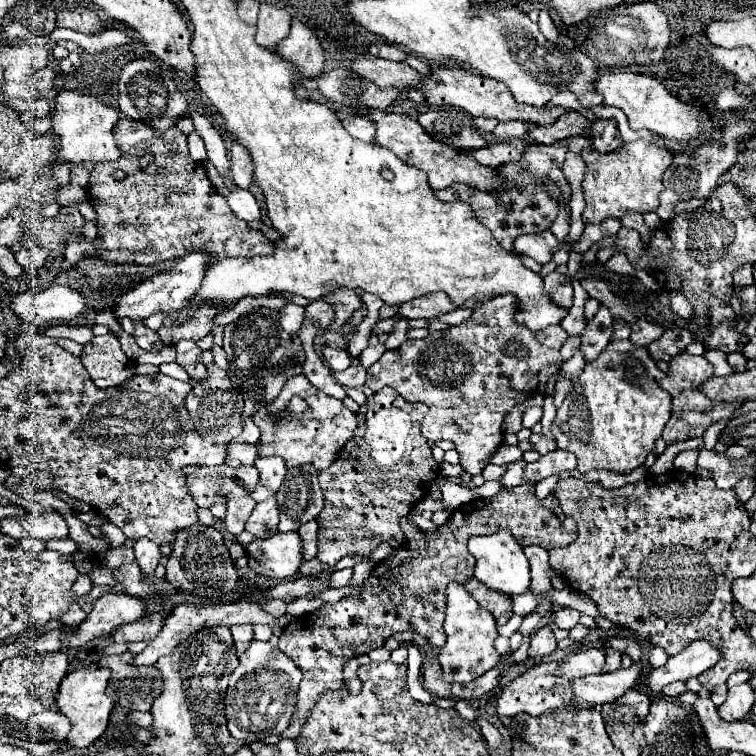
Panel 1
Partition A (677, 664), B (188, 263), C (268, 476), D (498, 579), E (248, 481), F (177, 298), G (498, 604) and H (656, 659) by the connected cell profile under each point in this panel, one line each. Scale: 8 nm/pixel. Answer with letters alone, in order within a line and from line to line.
A
B F
C
D
E
G
H

